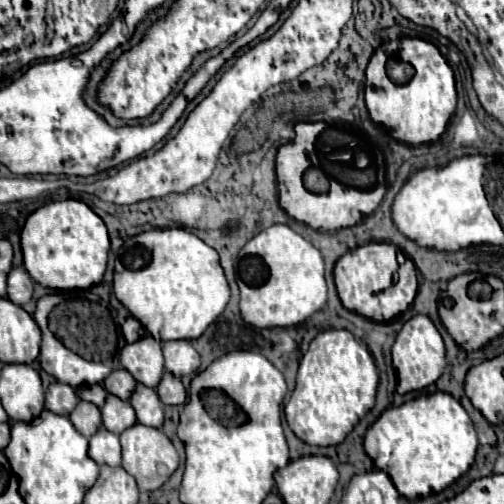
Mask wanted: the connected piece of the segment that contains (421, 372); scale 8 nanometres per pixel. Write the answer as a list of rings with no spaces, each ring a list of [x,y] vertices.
[[[415,315],[403,325],[393,345],[393,365],[399,377],[397,391],[401,395],[405,395],[407,391],[425,389],[441,377],[441,373],[445,371],[445,345],[437,327],[427,315]]]

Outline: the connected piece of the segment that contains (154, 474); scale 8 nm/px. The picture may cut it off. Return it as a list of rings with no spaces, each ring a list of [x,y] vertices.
[[[135,423],[133,427],[129,427],[121,433],[121,445],[123,445],[123,469],[137,479],[137,485],[141,491],[159,489],[173,475],[173,471],[179,465],[179,455],[175,451],[173,443],[159,429]]]

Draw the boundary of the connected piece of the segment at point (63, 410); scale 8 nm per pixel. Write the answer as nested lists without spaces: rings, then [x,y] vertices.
[[[51,383],[47,387],[47,393],[45,393],[45,407],[57,415],[69,415],[75,405],[79,403],[79,397],[75,393],[75,389],[67,383]]]

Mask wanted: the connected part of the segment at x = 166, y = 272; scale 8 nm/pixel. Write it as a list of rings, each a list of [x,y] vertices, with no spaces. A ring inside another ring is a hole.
[[[151,229],[131,237],[119,251],[113,279],[117,299],[129,309],[157,341],[197,339],[223,313],[229,301],[229,283],[213,247],[185,229]]]

